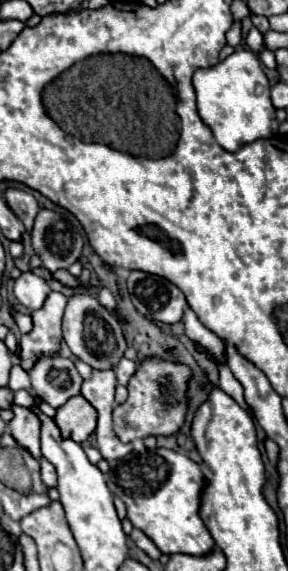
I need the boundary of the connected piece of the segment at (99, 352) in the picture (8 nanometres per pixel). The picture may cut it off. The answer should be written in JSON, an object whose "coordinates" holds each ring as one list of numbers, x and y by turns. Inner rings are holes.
{"coordinates":[[75,293,67,301,63,315,63,337,75,357,91,365,93,369,113,369,125,353,125,339,119,321,89,293]]}

